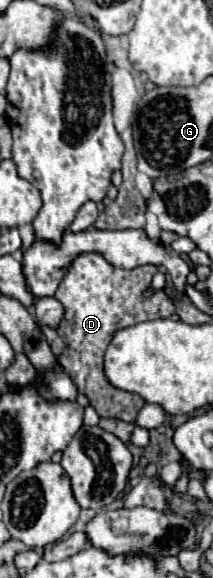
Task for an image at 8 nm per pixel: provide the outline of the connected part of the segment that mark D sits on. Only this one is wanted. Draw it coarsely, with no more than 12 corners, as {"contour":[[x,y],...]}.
{"contour":[[80,254],[56,298],[60,364],[100,416],[146,404],[104,378],[116,330],[174,318],[156,266]]}

